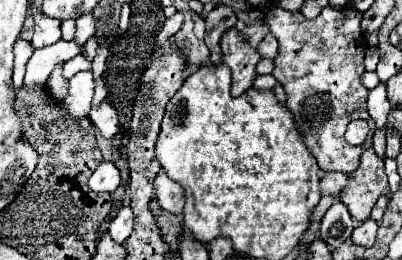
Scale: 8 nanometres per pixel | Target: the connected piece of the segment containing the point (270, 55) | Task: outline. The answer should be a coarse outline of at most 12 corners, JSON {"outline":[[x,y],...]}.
{"outline":[[271,33],[259,43],[257,51],[265,59],[275,59],[277,39]]}

